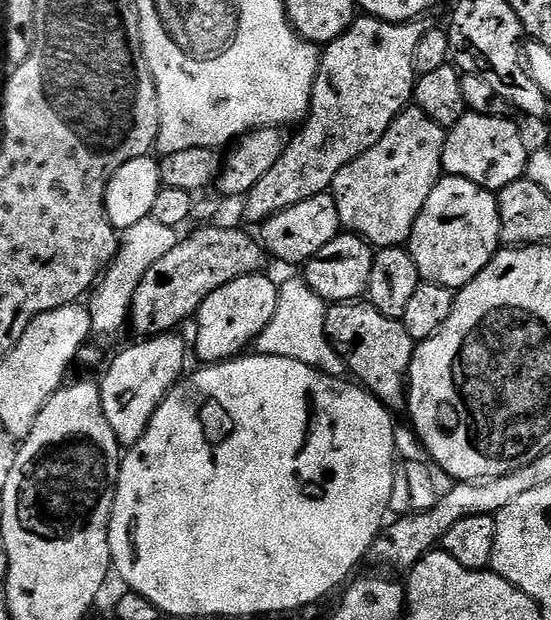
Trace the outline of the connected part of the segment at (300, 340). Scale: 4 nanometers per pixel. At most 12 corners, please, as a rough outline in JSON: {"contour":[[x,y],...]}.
{"contour":[[302,277],[280,285],[258,355],[348,375],[324,328],[326,301]]}

